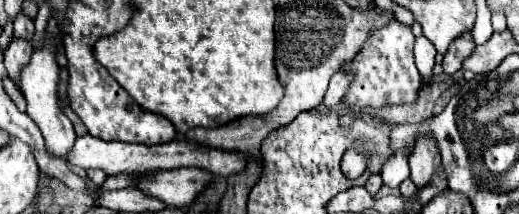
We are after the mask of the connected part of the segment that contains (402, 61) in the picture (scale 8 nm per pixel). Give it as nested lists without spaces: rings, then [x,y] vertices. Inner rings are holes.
[[[390,20],[390,24],[382,26],[366,40],[364,48],[356,54],[352,64],[346,64],[346,72],[354,72],[356,78],[342,100],[344,106],[380,108],[414,102],[420,88],[420,72],[414,64],[412,28],[398,20]]]

